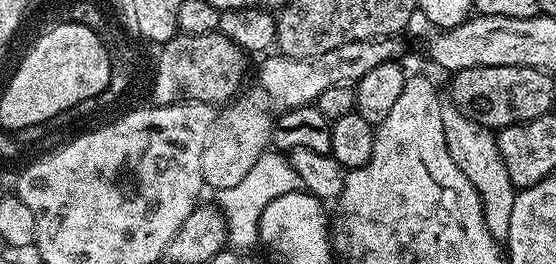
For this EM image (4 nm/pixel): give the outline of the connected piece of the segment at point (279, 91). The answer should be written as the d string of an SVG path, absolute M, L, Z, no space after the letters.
M386 37L384 39L364 39L363 41L351 41L347 45L339 45L339 49L327 49L327 53L319 53L319 57L311 57L310 59L292 59L289 55L282 55L280 53L273 53L274 55L270 54L268 57L265 57L265 58L270 57L270 59L265 59L261 63L261 87L263 90L266 91L267 94L269 94L270 101L273 103L278 103L278 105L281 106L281 109L292 109L294 107L307 107L307 106L316 104L317 98L319 97L319 93L323 93L326 89L332 89L334 85L355 85L363 77L367 77L367 73L371 73L371 69L375 69L375 65L383 65L384 63L388 63L390 61L396 60L398 58L397 54L399 54L401 51L401 43L400 43L401 41L402 40L400 38L397 38L397 37Z

